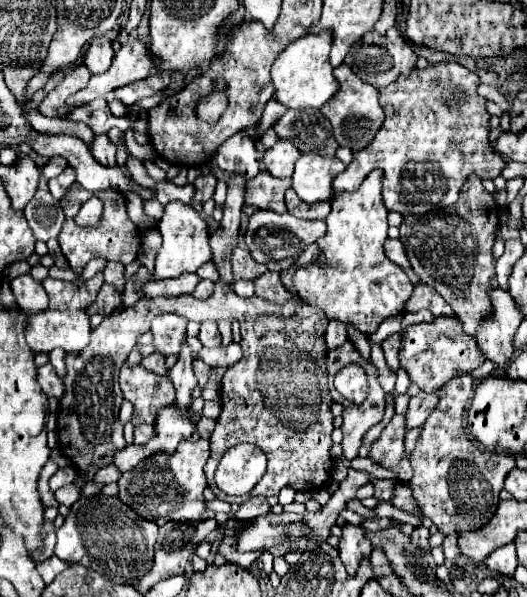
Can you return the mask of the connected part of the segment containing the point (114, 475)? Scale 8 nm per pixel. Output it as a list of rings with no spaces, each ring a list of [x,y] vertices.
[[[112,465],[102,467],[102,471],[98,471],[96,477],[94,477],[94,481],[98,481],[98,483],[112,483],[112,481],[118,481],[118,479],[120,479],[120,471]]]

